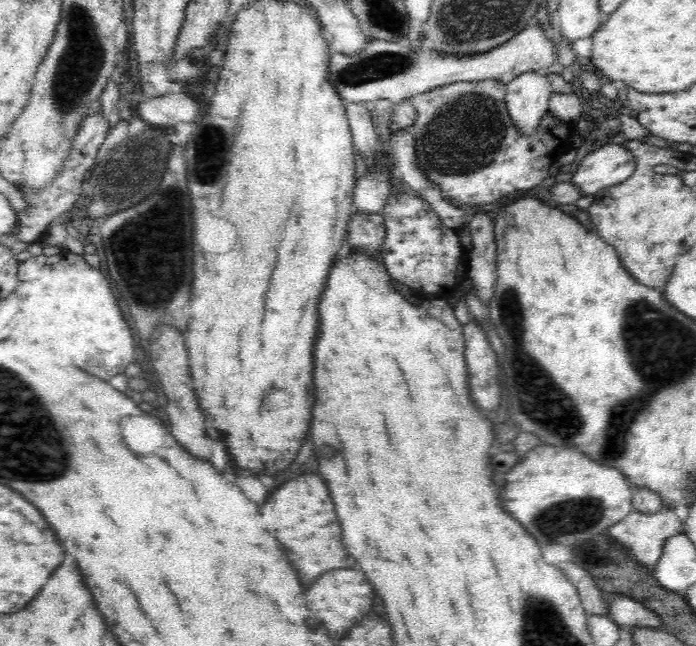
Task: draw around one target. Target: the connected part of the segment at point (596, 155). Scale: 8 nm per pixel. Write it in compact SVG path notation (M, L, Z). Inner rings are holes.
M622 144L602 145L598 150L588 154L578 166L570 183L574 183L582 189L582 196L594 195L604 187L614 186L624 182L626 178L633 176L637 164L635 157Z

